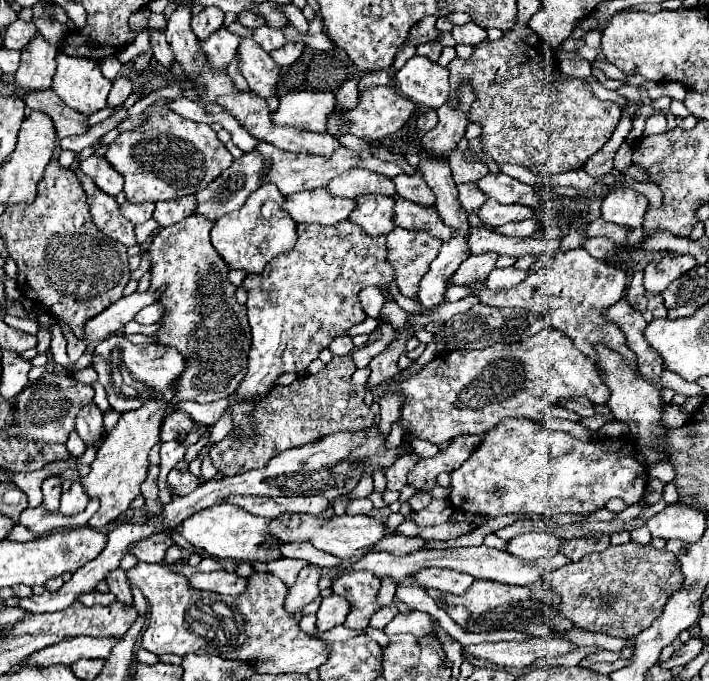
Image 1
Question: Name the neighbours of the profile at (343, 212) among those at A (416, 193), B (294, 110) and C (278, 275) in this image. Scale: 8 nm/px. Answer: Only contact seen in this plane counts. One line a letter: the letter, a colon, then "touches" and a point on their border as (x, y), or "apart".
A: apart
B: apart
C: touches (321, 223)

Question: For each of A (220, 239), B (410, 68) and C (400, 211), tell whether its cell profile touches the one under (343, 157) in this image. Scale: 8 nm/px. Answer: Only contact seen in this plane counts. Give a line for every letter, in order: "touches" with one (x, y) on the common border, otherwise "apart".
A: touches (275, 186)
B: apart
C: apart

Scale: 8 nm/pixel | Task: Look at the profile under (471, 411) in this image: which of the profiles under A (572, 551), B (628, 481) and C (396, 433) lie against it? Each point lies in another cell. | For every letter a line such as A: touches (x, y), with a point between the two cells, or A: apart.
A: apart
B: touches (515, 417)
C: touches (402, 425)

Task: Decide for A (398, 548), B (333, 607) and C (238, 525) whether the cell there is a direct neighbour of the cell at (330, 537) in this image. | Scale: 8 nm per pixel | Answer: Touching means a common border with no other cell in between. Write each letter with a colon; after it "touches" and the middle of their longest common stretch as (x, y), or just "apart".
A: touches (380, 540)
B: apart
C: touches (273, 533)

